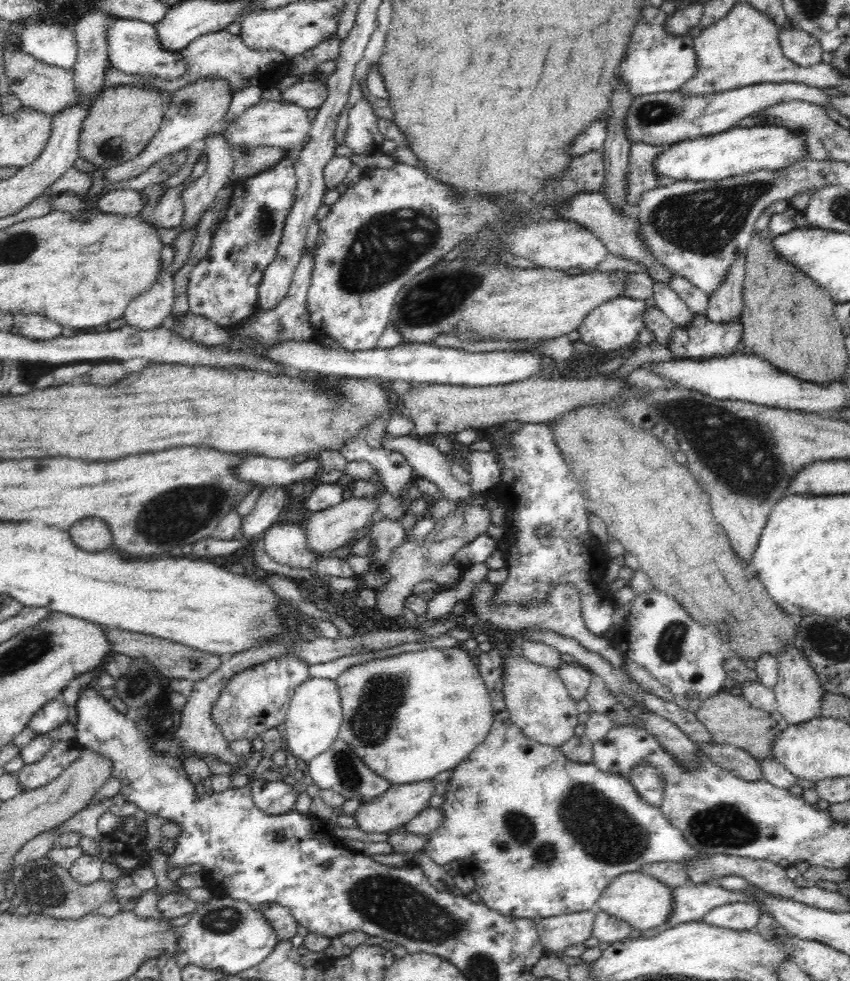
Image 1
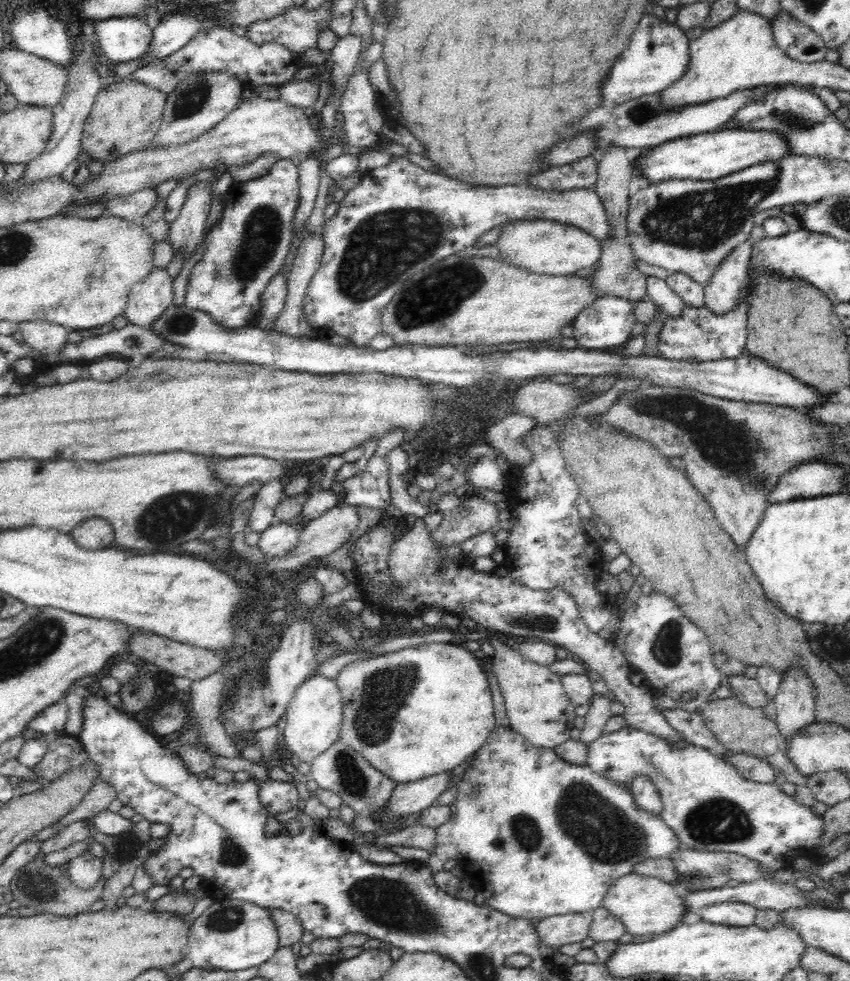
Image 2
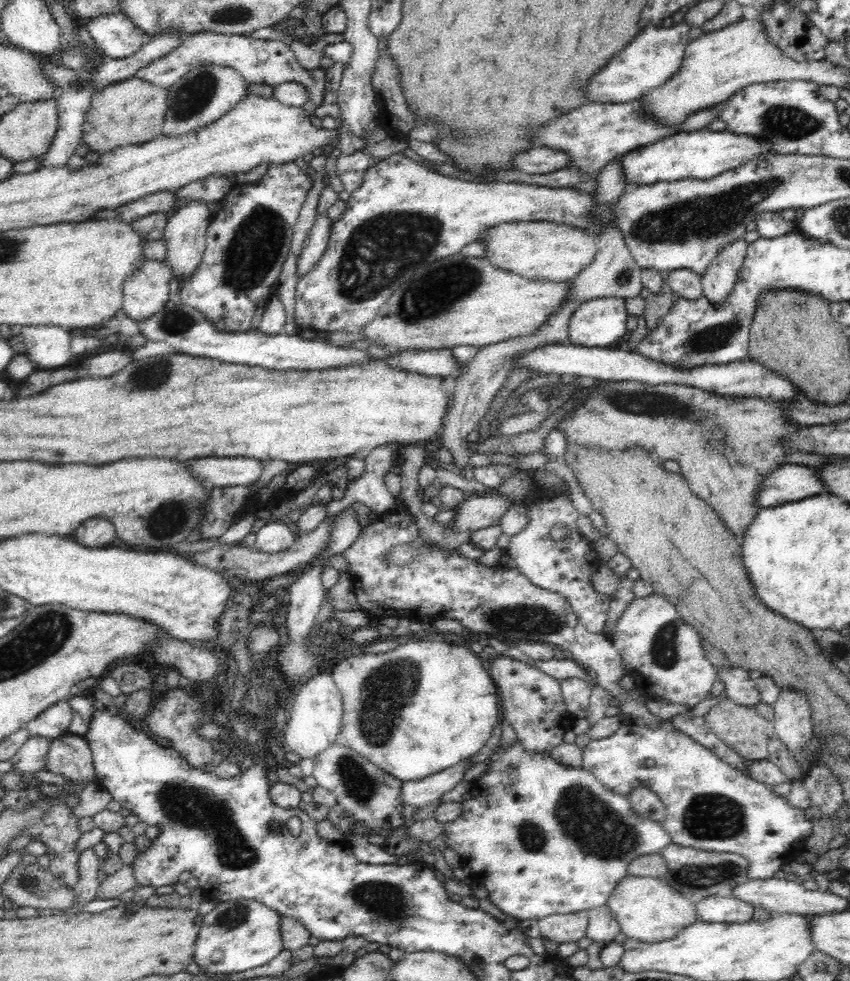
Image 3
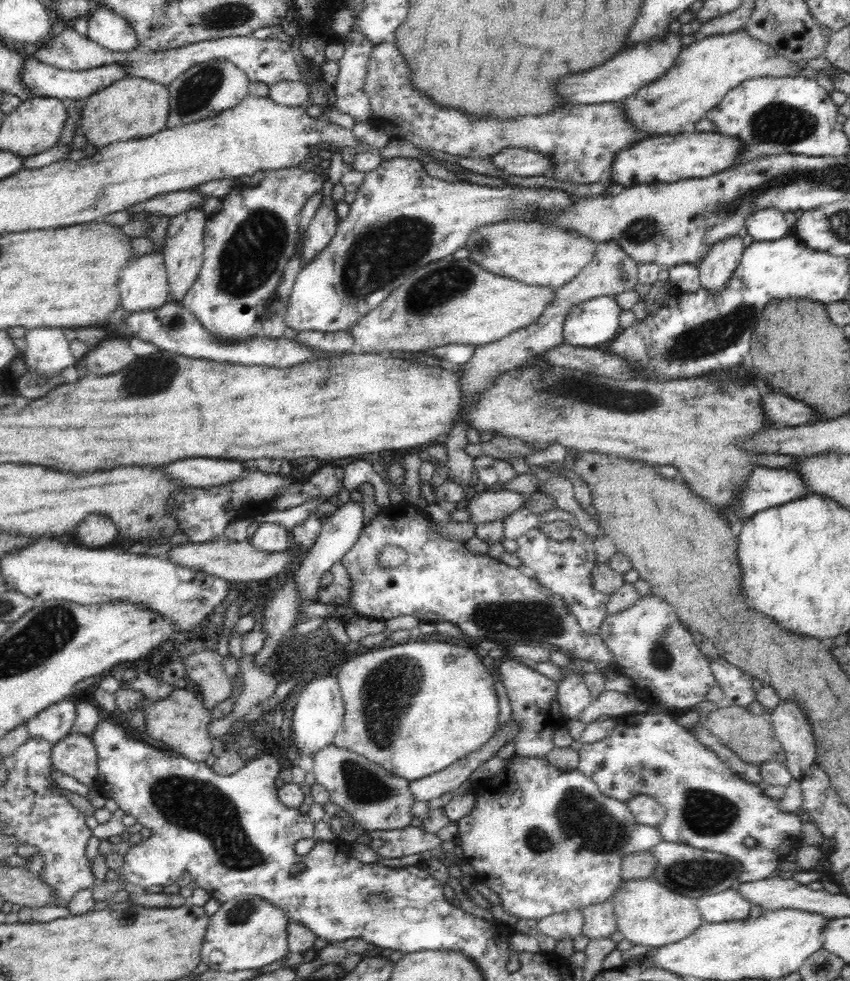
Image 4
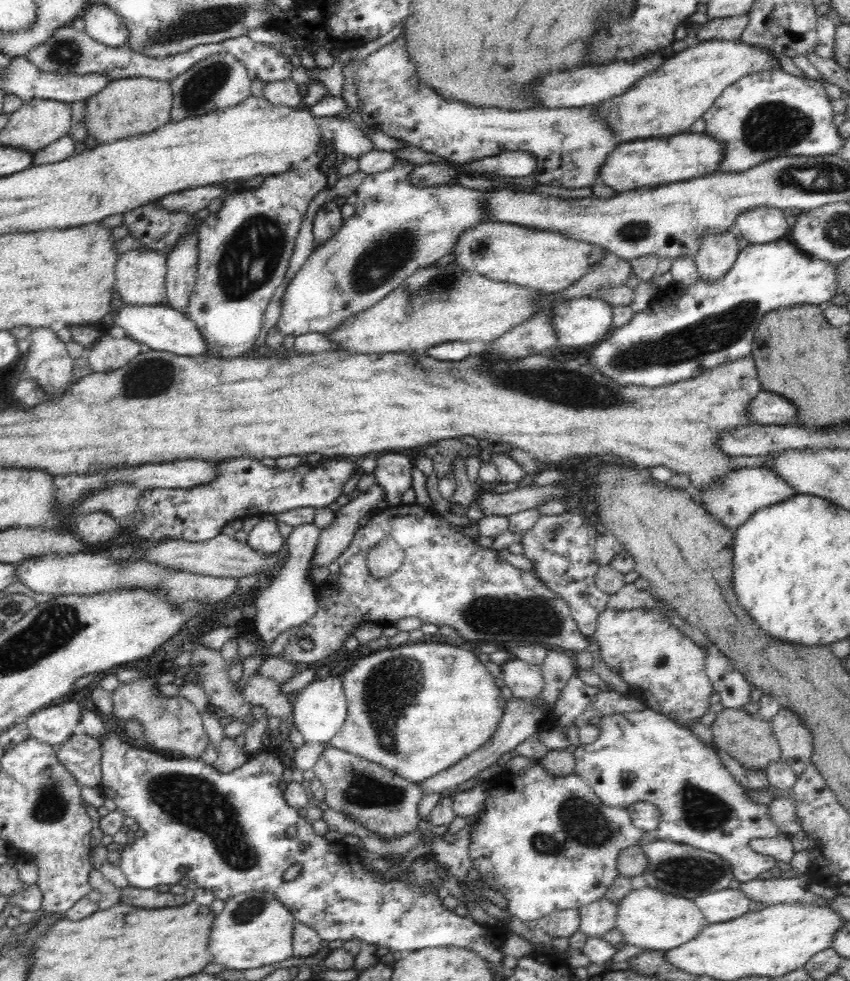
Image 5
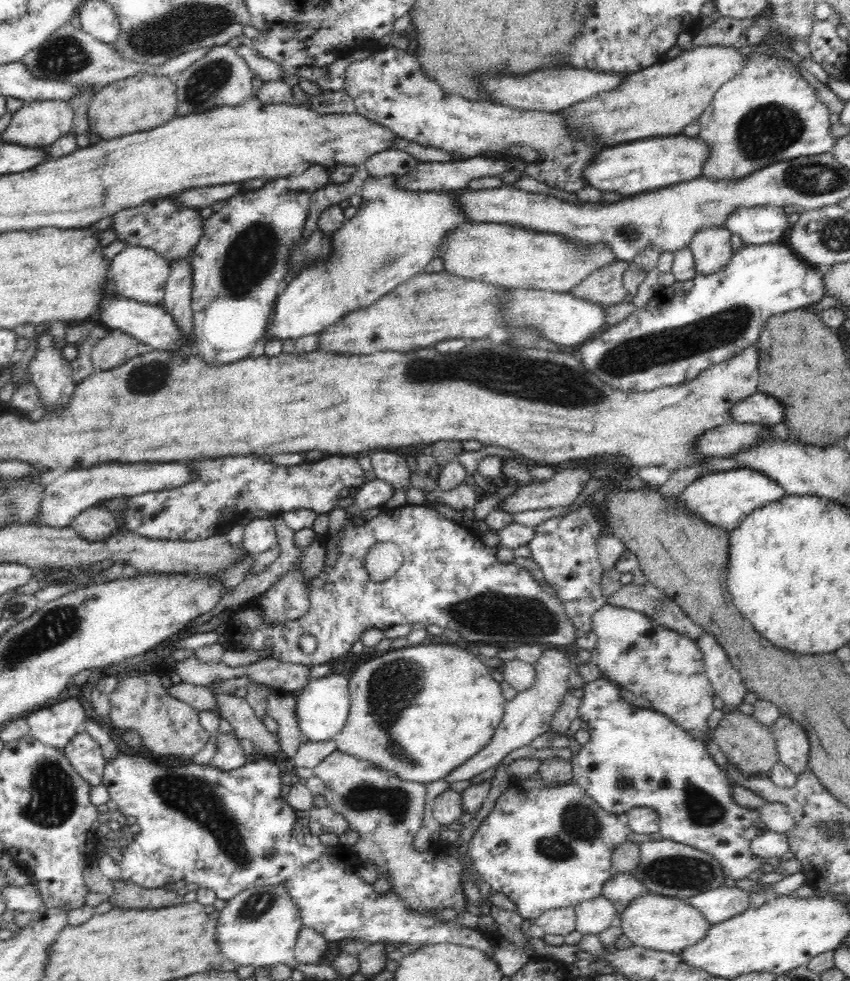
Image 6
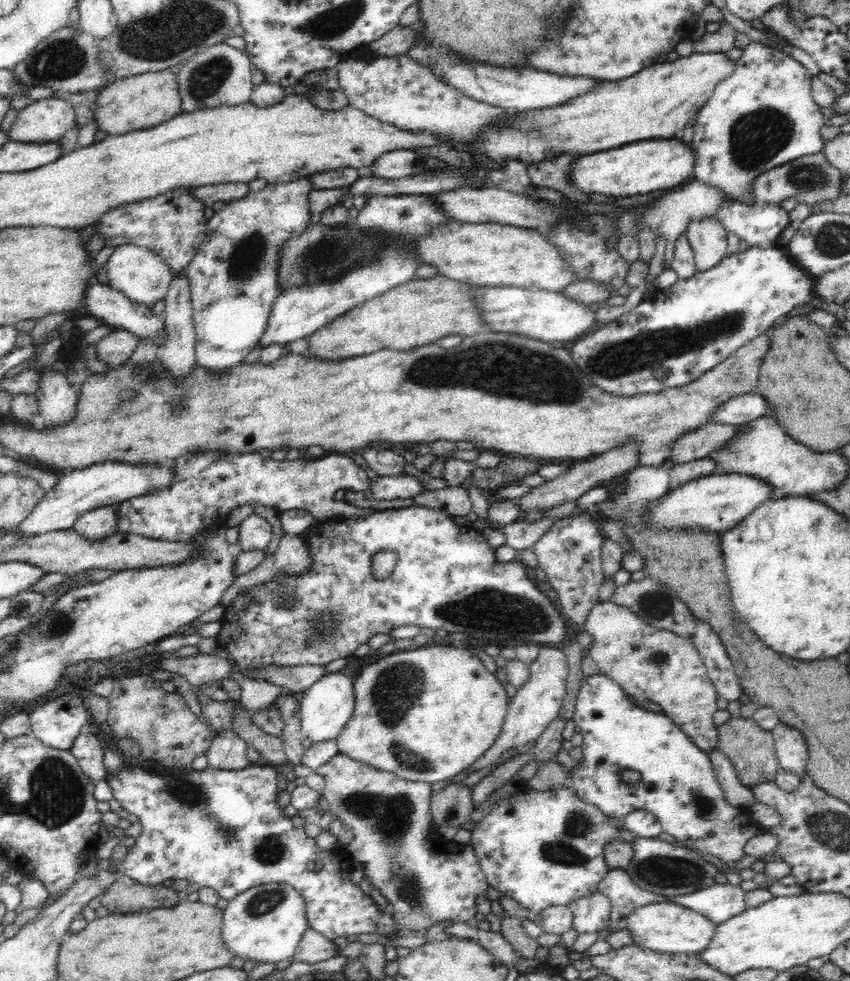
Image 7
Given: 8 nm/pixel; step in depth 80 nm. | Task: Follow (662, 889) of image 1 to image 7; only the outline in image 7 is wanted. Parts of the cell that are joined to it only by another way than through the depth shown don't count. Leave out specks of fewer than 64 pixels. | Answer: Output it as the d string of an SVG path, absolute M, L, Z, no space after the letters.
M674 901L648 903L635 908L627 918L626 930L630 931L633 942L661 953L699 953L713 937L716 925L703 914L680 906Z

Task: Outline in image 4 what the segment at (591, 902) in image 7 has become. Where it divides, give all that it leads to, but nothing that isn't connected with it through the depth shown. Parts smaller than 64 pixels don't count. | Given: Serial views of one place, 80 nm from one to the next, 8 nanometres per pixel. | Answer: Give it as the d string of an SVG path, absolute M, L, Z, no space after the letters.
M610 900L586 906L581 911L584 913L584 926L582 928L584 936L588 936L590 939L610 939L610 936L618 930L617 916Z

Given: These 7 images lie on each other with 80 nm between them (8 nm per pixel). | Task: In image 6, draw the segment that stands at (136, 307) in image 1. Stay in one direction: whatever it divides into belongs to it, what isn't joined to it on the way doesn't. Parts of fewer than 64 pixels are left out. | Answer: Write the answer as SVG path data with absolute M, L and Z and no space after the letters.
M128 246L111 260L111 278L116 283L115 292L128 300L156 305L162 302L170 276L170 263L154 250Z

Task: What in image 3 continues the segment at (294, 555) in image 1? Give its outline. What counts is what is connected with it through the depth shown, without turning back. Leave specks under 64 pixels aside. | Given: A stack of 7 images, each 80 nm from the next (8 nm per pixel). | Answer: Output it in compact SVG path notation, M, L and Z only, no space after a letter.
M268 522L256 533L255 548L266 554L288 550L296 540L295 531L284 522Z

